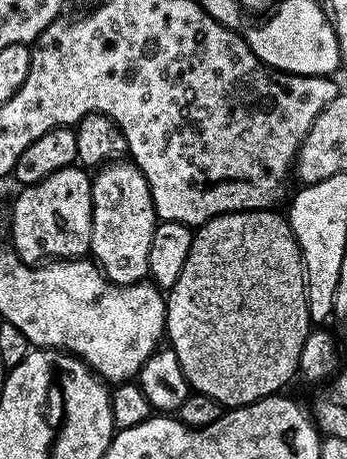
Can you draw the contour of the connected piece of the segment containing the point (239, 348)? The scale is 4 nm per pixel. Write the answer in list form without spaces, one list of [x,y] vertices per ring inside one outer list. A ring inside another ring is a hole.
[[[260,210],[257,212],[226,212],[224,216],[213,218],[207,224],[198,225],[197,231],[191,237],[191,249],[189,258],[185,258],[185,266],[181,269],[181,278],[166,293],[167,302],[167,331],[166,339],[169,346],[177,354],[181,361],[181,370],[185,370],[185,378],[191,383],[192,389],[209,398],[213,398],[224,409],[243,408],[246,404],[252,404],[258,400],[264,400],[266,396],[273,396],[284,391],[283,388],[295,372],[300,371],[299,359],[303,353],[303,347],[307,341],[308,332],[312,331],[311,315],[307,309],[307,289],[303,275],[303,256],[299,253],[299,243],[291,232],[291,226],[282,215],[278,216],[275,210]]]

